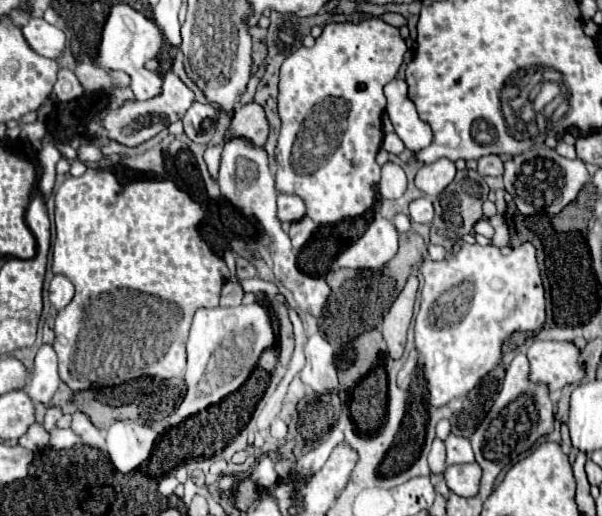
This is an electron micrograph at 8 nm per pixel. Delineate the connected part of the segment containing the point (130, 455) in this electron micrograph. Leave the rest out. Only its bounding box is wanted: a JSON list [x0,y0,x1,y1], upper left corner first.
[107,420,157,474]

